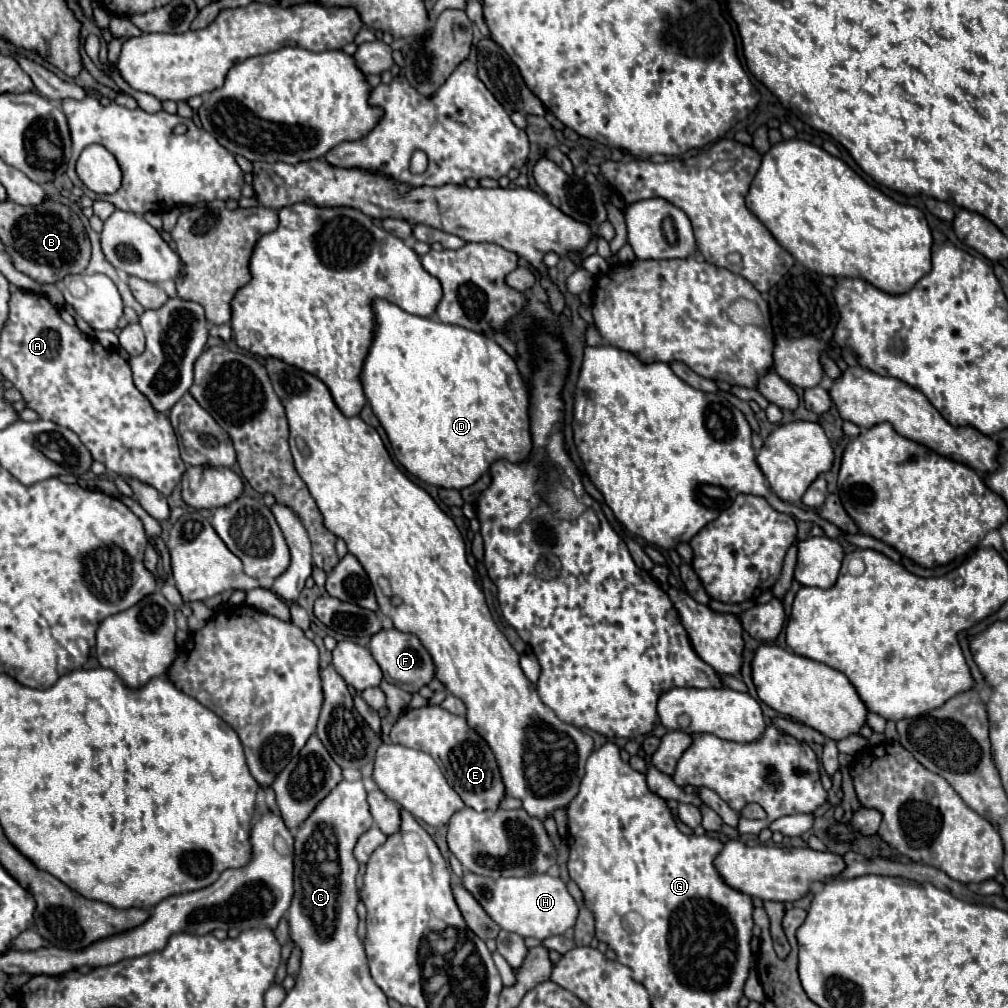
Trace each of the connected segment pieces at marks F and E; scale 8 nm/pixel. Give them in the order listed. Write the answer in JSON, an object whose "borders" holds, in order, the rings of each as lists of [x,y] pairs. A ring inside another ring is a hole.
{"borders":[[[[395,628],[381,630],[371,638],[369,650],[371,650],[375,662],[381,666],[385,680],[389,680],[391,684],[395,684],[395,686],[399,686],[411,694],[419,692],[419,688],[427,686],[435,678],[433,658],[425,650],[425,646],[419,642],[419,638],[413,634],[405,634],[405,632],[399,632]]],[[[425,706],[417,710],[407,710],[405,716],[397,720],[391,728],[391,742],[407,748],[417,748],[433,756],[445,774],[451,788],[461,796],[465,806],[483,812],[497,810],[501,800],[505,800],[505,784],[501,780],[501,772],[497,768],[497,760],[489,744],[467,726],[465,718],[453,716],[445,712],[441,706]],[[443,764],[443,766],[441,766]]]]}

